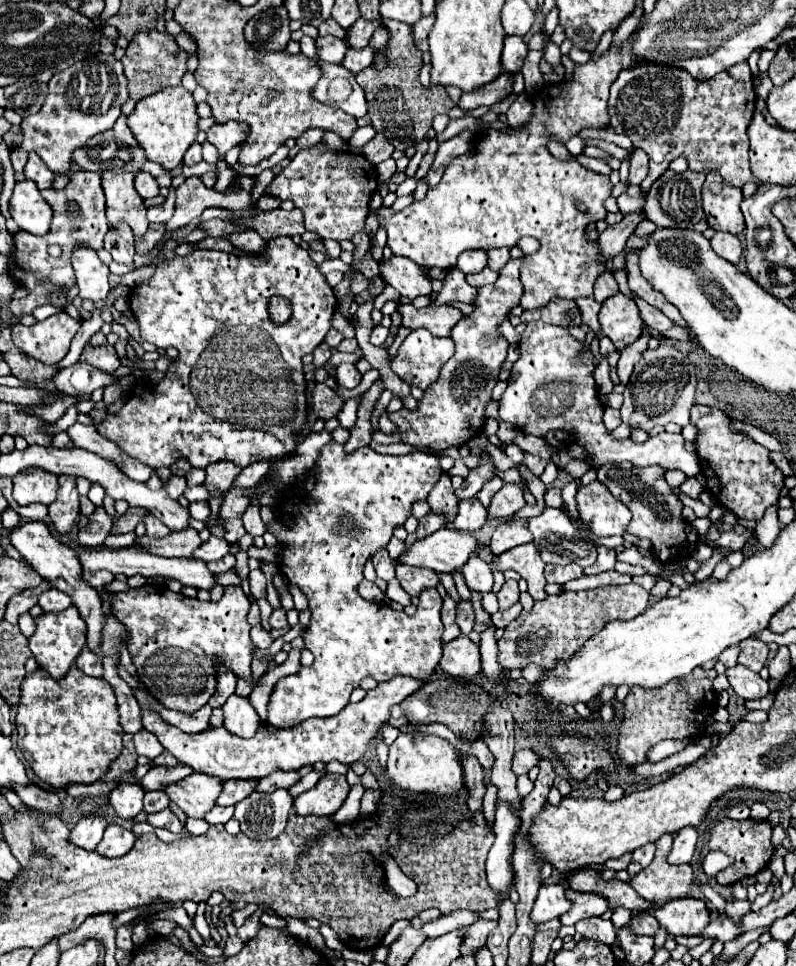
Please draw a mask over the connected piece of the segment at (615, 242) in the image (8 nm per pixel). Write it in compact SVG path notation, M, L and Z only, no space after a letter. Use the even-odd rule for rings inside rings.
M636 211L636 213L628 213L624 215L624 219L612 227L608 227L604 233L600 233L598 237L598 245L600 249L604 251L604 257L606 259L612 259L614 255L618 255L624 247L626 247L626 241L628 237L634 233L636 225L644 219L644 213L642 211Z

